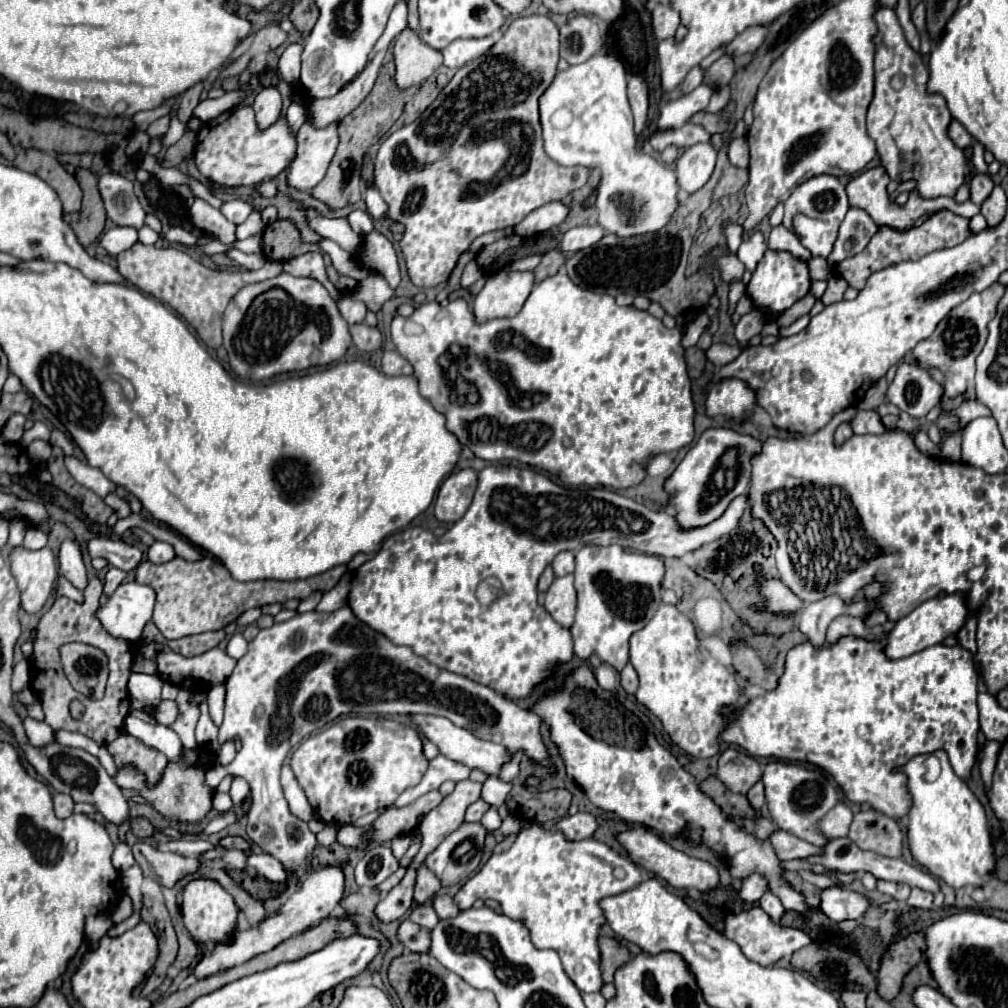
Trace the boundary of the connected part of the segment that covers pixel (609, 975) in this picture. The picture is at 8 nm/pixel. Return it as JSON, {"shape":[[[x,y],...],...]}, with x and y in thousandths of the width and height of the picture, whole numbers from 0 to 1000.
{"shape":[[[596,929],[594,931],[594,940],[596,940],[596,964],[600,976],[608,976],[608,966],[612,960],[620,958],[626,952],[624,942],[610,931]]]}

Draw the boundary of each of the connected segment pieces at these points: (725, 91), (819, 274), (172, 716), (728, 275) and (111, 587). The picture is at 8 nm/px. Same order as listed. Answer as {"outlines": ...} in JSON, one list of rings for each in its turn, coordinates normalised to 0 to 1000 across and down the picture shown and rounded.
{"outlines":[[[[715,85],[712,86],[705,99],[699,107],[699,110],[702,111],[714,111],[723,101],[724,99],[724,87],[723,85]]],[[[807,254],[801,262],[803,262],[803,270],[805,270],[807,278],[820,278],[822,276],[822,268],[820,268],[820,258],[818,256]]],[[[162,694],[162,696],[156,700],[154,706],[156,706],[156,712],[158,712],[158,714],[162,712],[160,718],[164,718],[164,720],[170,720],[170,718],[178,712],[178,700],[176,700],[174,694]]],[[[709,248],[707,252],[713,252],[713,268],[715,268],[715,276],[717,280],[725,280],[727,276],[735,276],[739,264],[731,258],[731,254],[721,254],[721,250],[715,252],[715,248]]],[[[108,565],[108,567],[106,567],[106,573],[104,573],[106,577],[104,577],[102,587],[104,587],[106,591],[110,591],[110,589],[114,587],[114,583],[122,577],[122,573],[124,573],[124,571],[126,571],[126,569],[124,569],[122,565]]]]}

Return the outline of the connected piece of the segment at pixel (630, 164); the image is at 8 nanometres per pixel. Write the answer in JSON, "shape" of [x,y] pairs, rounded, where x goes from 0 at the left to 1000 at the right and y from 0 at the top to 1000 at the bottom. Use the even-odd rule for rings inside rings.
{"shape":[[[598,52],[582,62],[576,62],[572,65],[564,65],[561,71],[555,71],[551,75],[551,81],[543,87],[543,93],[535,99],[535,111],[537,111],[537,125],[539,125],[539,139],[543,153],[555,161],[557,165],[582,165],[582,167],[594,167],[596,171],[596,183],[594,192],[590,198],[590,206],[594,212],[594,224],[612,234],[612,236],[626,236],[626,234],[638,234],[654,230],[658,224],[664,222],[668,216],[672,204],[674,204],[674,185],[672,185],[672,173],[654,163],[650,157],[632,153],[630,149],[630,129],[628,129],[628,113],[622,101],[622,67],[618,60],[610,52]],[[616,202],[628,202],[628,208],[632,212],[630,220],[622,220],[622,212],[616,206]]]}

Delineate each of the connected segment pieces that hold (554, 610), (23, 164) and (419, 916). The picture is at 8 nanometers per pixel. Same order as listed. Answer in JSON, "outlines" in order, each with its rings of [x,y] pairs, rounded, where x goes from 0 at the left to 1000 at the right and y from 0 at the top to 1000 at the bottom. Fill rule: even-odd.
{"outlines":[[[[563,569],[559,573],[551,573],[551,577],[543,585],[541,593],[541,605],[549,611],[551,617],[564,623],[568,619],[570,611],[570,583],[568,583],[568,569]]],[[[21,149],[13,163],[31,173],[37,173],[51,187],[55,187],[63,200],[63,210],[76,210],[80,206],[82,188],[78,181],[53,155],[41,149]]],[[[418,899],[418,901],[412,901],[410,907],[408,907],[408,913],[422,919],[422,921],[432,921],[436,917],[436,909],[432,907],[432,903],[428,899]]]]}

